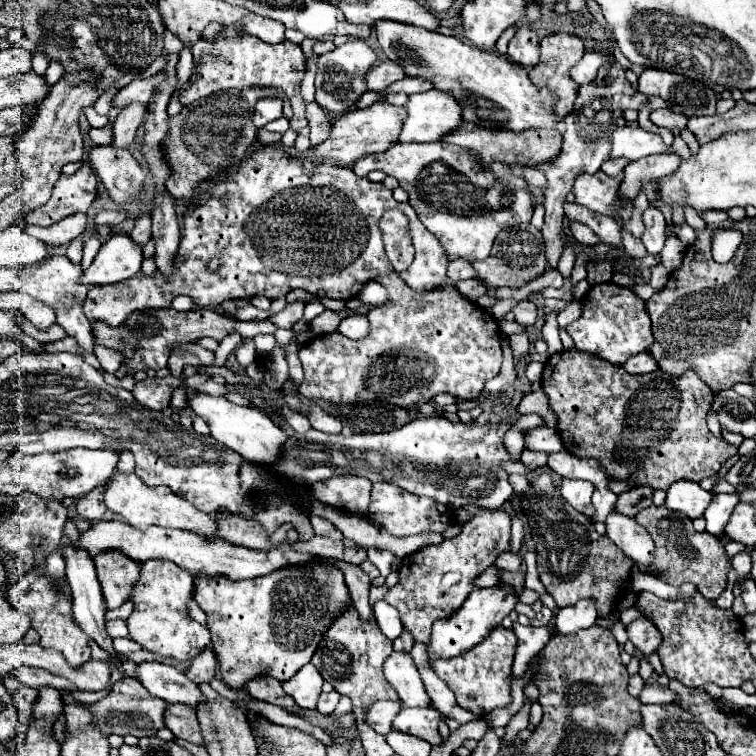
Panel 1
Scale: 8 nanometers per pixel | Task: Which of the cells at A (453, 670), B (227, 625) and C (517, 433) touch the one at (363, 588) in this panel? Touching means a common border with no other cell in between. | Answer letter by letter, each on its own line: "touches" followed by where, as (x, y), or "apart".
A: apart
B: touches (345, 582)
C: apart

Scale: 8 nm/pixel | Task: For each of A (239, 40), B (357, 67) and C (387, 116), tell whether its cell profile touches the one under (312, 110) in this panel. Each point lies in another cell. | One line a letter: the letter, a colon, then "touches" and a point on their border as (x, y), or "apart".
A: touches (305, 115)
B: touches (321, 107)
C: touches (324, 139)

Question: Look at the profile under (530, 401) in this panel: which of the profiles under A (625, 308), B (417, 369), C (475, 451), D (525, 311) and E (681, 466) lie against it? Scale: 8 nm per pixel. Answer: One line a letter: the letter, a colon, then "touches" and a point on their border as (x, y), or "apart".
A: apart
B: apart
C: apart
D: apart
E: touches (550, 407)

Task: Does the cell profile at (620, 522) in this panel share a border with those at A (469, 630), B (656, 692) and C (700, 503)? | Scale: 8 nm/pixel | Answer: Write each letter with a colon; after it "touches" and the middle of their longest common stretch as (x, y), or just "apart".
A: apart
B: apart
C: apart

